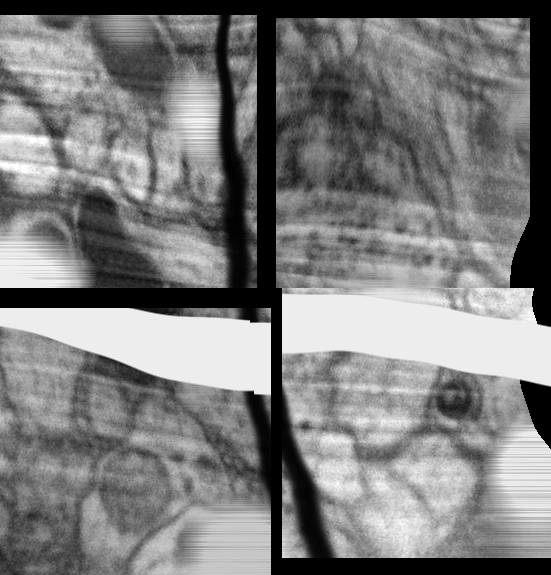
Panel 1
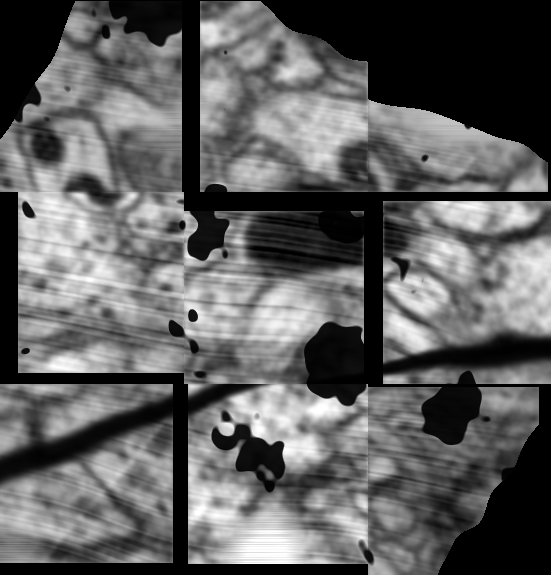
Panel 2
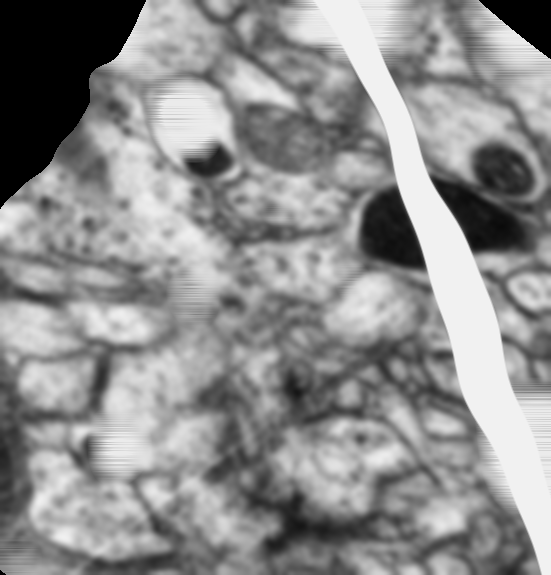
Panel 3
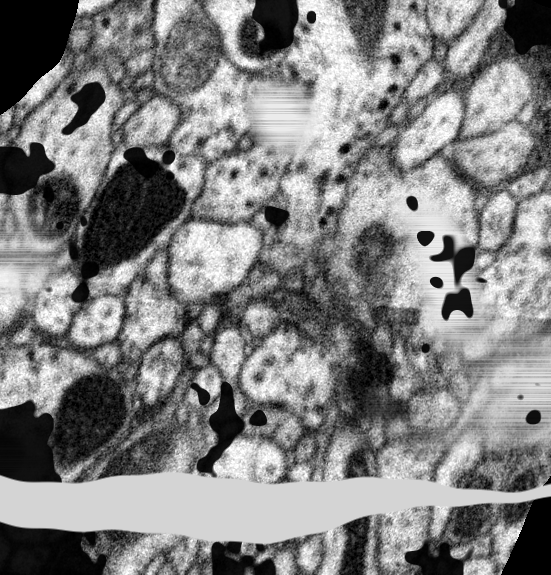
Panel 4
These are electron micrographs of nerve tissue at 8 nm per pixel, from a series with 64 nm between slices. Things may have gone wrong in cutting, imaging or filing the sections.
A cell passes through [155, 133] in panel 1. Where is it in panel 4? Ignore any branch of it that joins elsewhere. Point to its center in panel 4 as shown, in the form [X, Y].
[151, 312]

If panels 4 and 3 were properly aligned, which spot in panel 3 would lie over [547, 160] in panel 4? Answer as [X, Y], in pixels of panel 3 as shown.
[15, 416]

